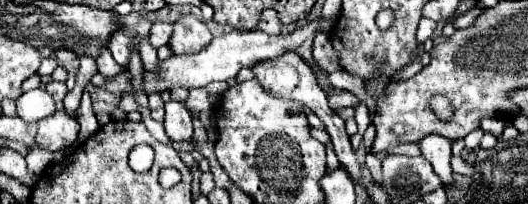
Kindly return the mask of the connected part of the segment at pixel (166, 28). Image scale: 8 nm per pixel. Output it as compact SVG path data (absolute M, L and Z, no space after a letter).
M154 23L152 29L150 29L150 43L152 43L152 47L158 49L162 45L168 45L170 35L172 35L172 23Z

